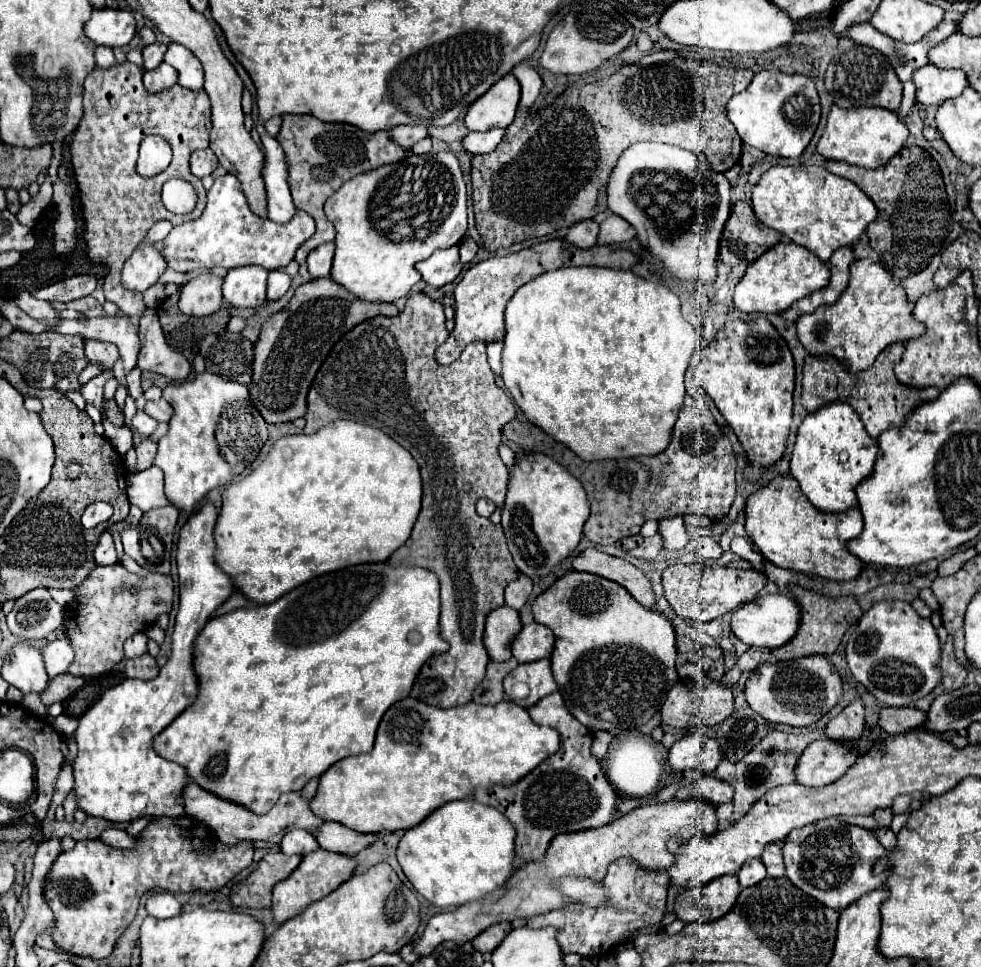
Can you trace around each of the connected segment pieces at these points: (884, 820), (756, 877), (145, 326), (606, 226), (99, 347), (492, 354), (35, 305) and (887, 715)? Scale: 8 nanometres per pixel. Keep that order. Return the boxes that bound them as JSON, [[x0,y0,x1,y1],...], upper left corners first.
[[874,808,894,827],[738,860,766,888],[138,310,192,380],[598,214,634,246],[84,340,118,370],[488,342,502,376],[16,290,60,324],[878,708,926,734]]

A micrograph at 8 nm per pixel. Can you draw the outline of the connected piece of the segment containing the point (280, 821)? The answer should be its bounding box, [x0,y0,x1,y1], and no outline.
[184,782,324,844]

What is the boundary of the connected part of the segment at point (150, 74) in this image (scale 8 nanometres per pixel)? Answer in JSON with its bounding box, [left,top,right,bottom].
[144,62,178,94]

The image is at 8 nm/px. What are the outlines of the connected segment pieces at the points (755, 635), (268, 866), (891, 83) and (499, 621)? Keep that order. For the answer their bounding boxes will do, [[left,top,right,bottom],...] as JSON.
[[732,594,800,648],[230,852,302,908],[824,38,902,110],[484,606,520,662]]

